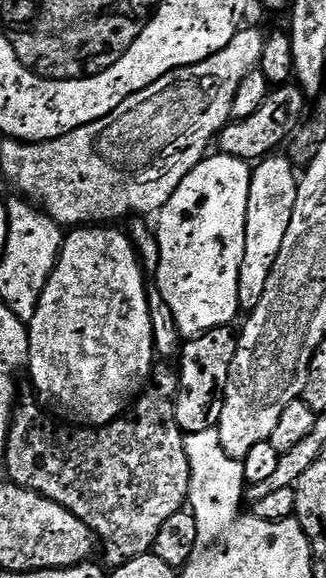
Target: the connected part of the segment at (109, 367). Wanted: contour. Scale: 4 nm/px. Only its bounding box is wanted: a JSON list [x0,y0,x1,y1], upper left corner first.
[25,227,160,427]

